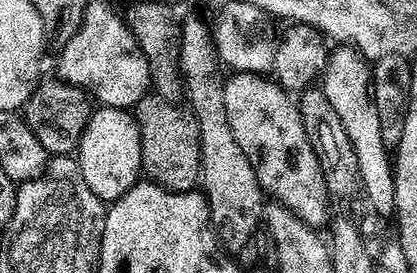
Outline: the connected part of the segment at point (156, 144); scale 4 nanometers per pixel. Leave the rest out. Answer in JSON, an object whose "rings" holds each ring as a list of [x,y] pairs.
{"rings":[[[157,94],[140,98],[136,105],[136,119],[140,130],[140,154],[142,171],[151,184],[158,184],[170,192],[193,192],[200,184],[200,126],[189,107]]]}

